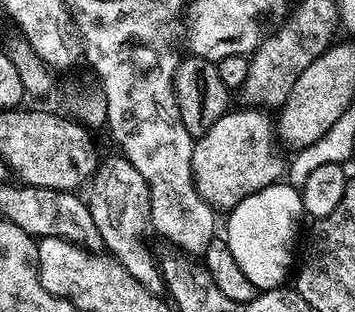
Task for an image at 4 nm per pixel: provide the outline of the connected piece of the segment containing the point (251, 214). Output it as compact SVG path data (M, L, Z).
M286 181L271 183L266 189L246 197L231 211L227 212L228 235L226 242L230 253L234 253L234 261L250 277L257 292L275 291L285 286L284 278L294 267L292 250L296 247L296 230L300 227L300 219L305 218L302 197L297 188Z

